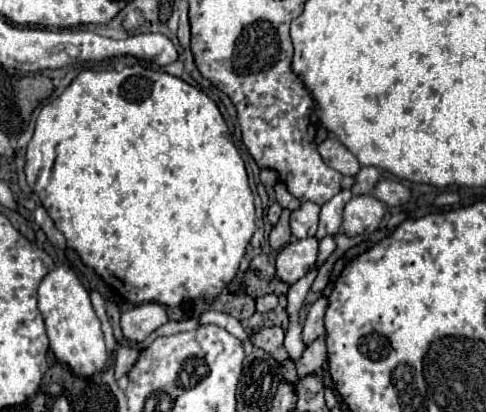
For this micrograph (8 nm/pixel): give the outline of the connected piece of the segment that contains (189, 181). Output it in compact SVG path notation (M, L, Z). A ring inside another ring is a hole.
M131 65L123 71L81 71L71 81L71 85L55 101L47 103L37 115L35 133L25 153L27 185L39 197L55 227L65 235L67 245L79 253L81 261L93 267L107 285L115 287L127 301L135 305L159 303L167 307L177 307L181 305L181 301L187 303L191 299L197 299L199 295L205 295L205 299L213 301L213 297L219 295L225 285L237 275L239 263L245 255L245 247L255 231L255 207L251 201L251 189L247 185L245 163L233 145L231 131L219 107L213 103L215 101L211 101L211 97L207 97L201 89L185 83L183 79L167 75L165 71L147 69L143 65Z

